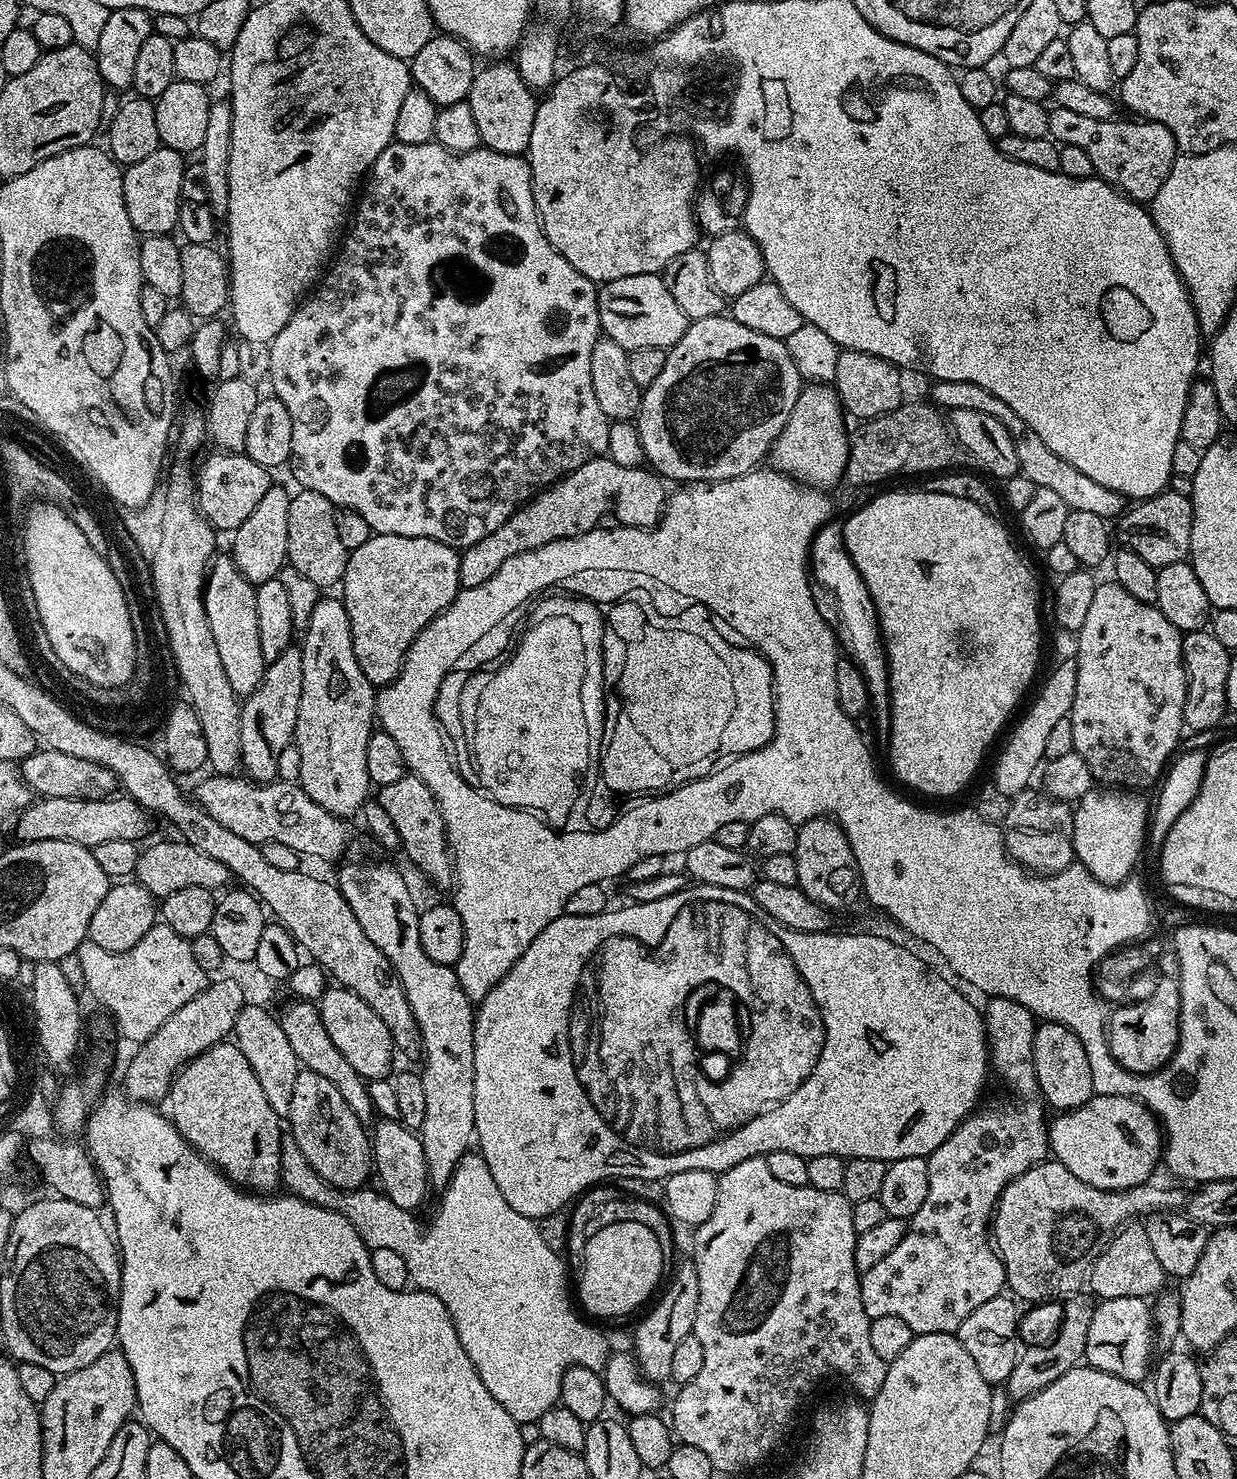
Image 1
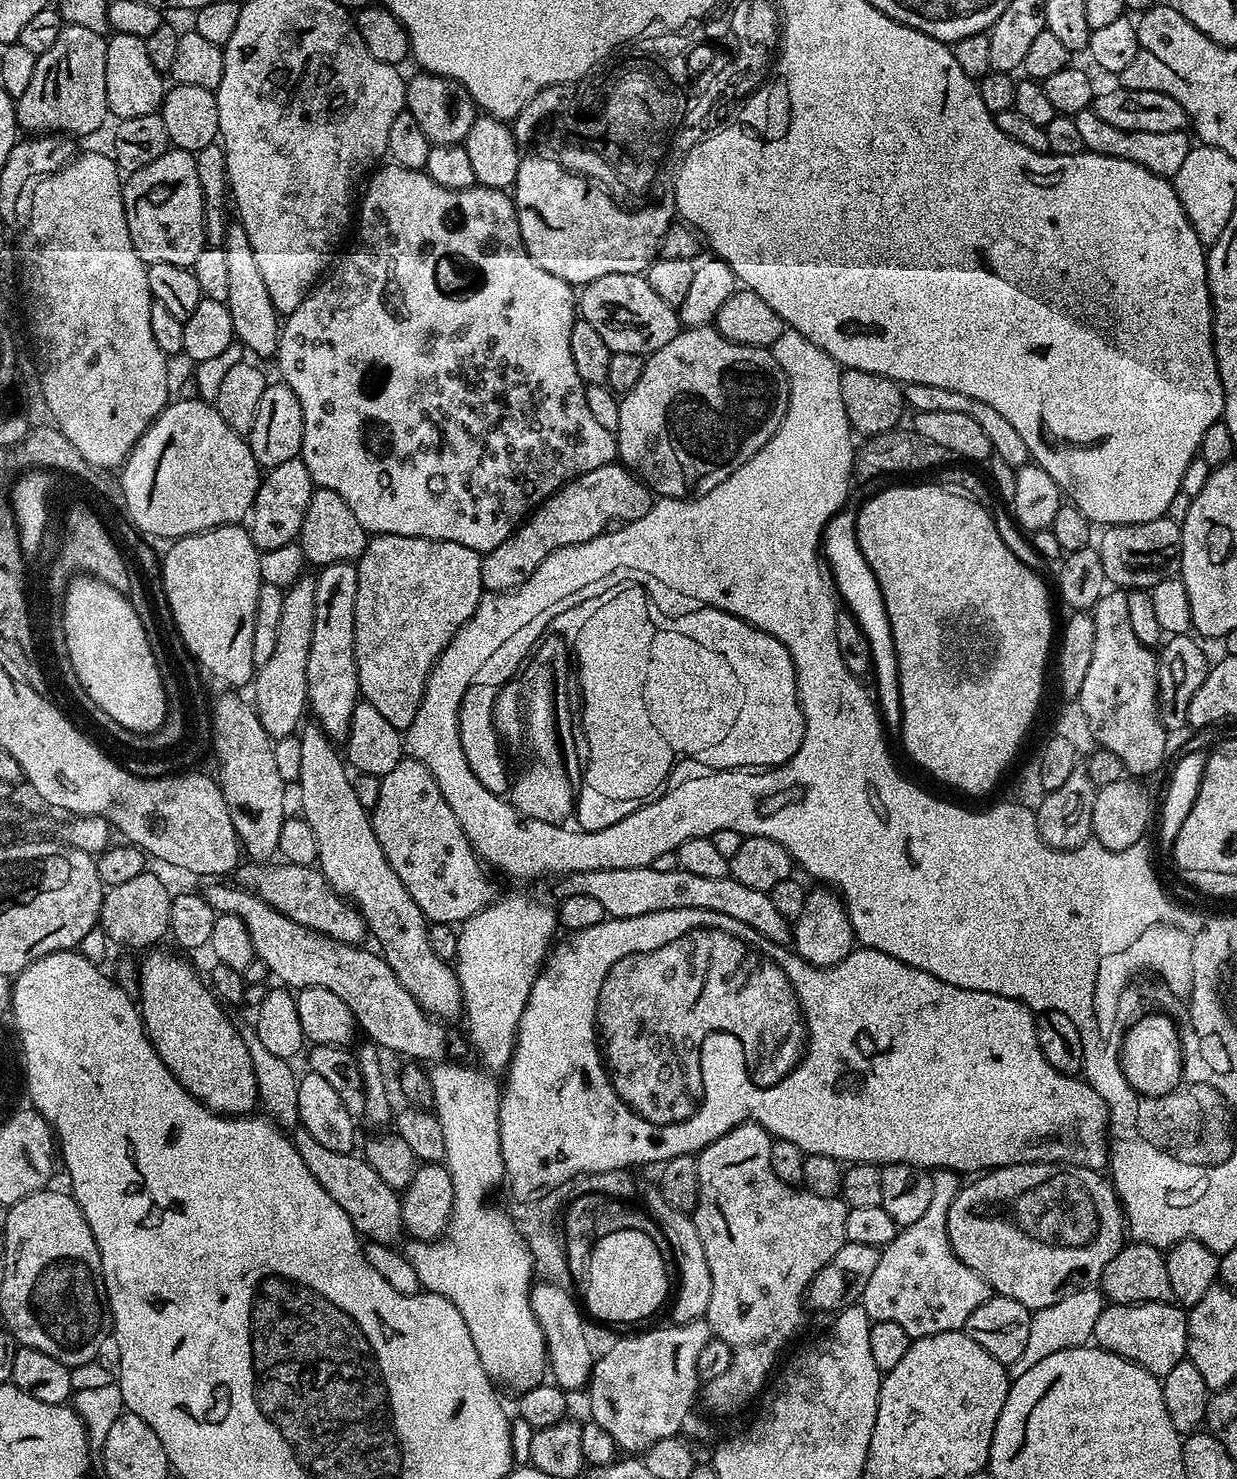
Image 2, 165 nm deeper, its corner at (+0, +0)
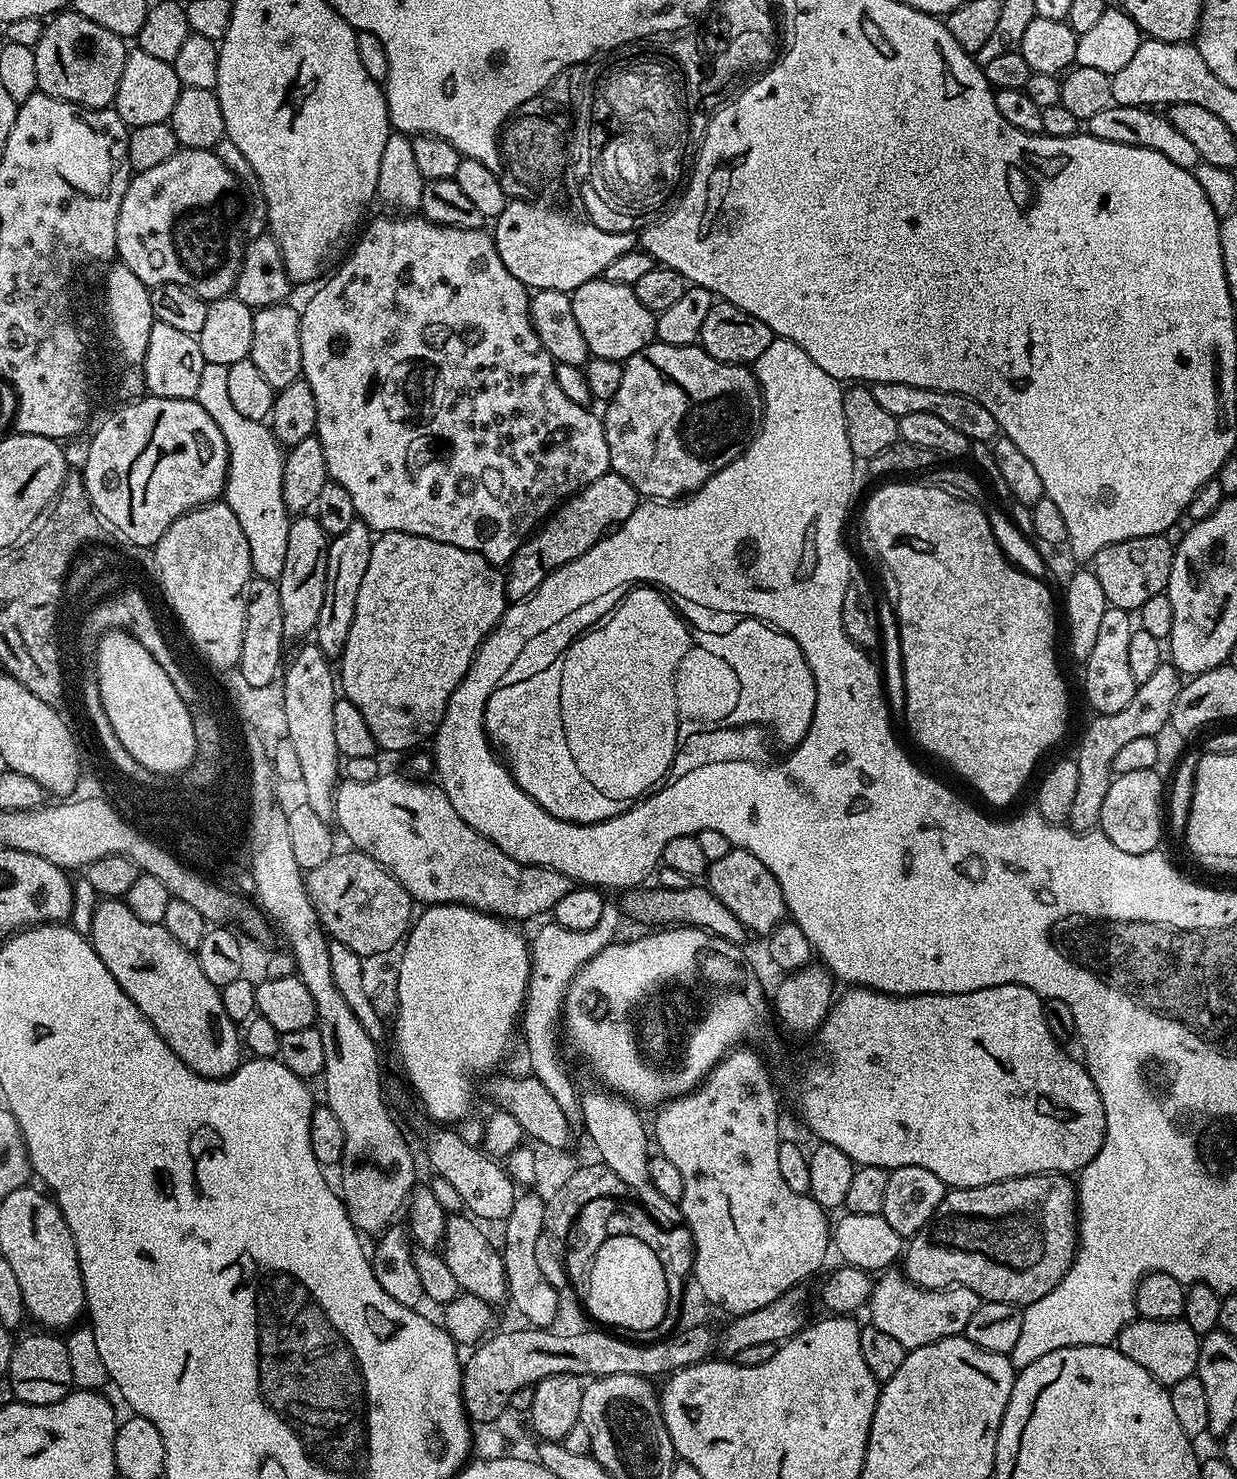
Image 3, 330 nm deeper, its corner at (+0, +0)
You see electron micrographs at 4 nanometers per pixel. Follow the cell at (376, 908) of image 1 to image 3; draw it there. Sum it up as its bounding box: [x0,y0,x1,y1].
[282,642,342,821]

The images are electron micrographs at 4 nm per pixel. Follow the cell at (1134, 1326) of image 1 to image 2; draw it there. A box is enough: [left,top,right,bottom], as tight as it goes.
[1092,1303,1188,1378]

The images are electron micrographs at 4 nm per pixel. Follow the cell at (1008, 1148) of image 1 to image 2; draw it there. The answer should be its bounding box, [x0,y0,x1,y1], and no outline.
[862,1168,994,1338]

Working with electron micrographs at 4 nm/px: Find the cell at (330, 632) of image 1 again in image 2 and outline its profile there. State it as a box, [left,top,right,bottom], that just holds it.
[306,564,361,742]

